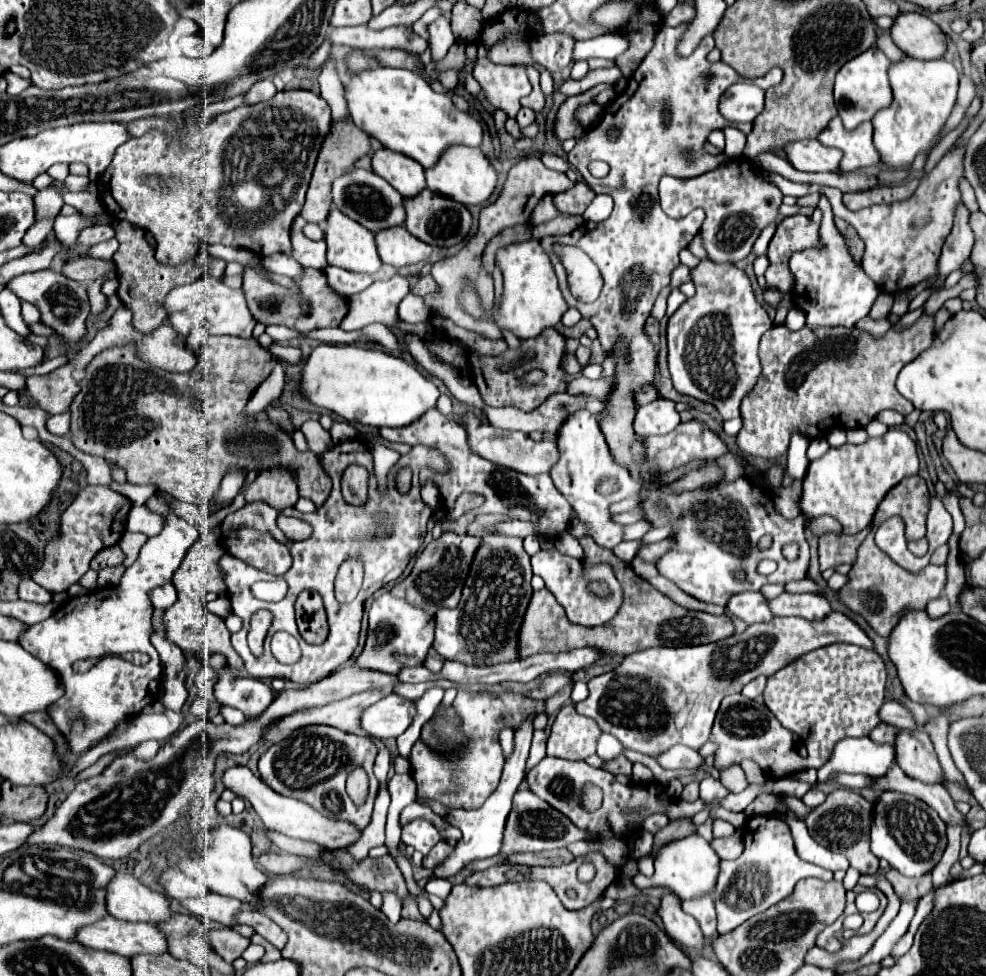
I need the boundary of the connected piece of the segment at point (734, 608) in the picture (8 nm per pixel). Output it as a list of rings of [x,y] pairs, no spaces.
[[[744,592],[744,594],[736,594],[730,602],[728,602],[728,610],[738,616],[740,620],[744,620],[748,626],[756,624],[756,622],[770,622],[774,618],[768,600],[764,598],[762,592]]]

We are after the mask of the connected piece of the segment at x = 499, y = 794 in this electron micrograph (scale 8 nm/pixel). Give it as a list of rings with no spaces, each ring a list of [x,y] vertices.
[[[528,718],[526,722],[522,722],[522,726],[514,732],[514,752],[512,756],[506,760],[504,764],[504,772],[502,772],[502,780],[496,788],[496,792],[488,798],[488,802],[484,802],[484,806],[480,810],[464,810],[454,809],[450,810],[446,808],[440,802],[433,800],[422,800],[422,802],[429,806],[433,812],[440,816],[446,816],[446,820],[454,826],[458,826],[462,830],[462,840],[456,844],[456,850],[454,854],[434,870],[434,874],[438,878],[448,878],[448,876],[454,876],[458,874],[468,862],[472,860],[478,860],[478,858],[488,858],[488,856],[496,856],[500,854],[500,848],[502,848],[502,838],[504,838],[504,826],[506,826],[506,818],[512,810],[512,798],[520,786],[520,782],[524,780],[524,764],[526,764],[526,758],[528,758],[528,750],[530,750],[530,742],[532,742],[532,718]]]

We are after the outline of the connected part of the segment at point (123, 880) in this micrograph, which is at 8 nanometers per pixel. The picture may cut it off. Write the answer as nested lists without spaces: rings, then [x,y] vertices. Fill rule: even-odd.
[[[120,874],[108,886],[108,912],[124,922],[160,924],[172,918],[168,896],[154,892],[130,874]]]

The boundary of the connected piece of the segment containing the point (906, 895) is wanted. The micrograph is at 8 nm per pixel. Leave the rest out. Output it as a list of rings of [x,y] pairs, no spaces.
[[[890,870],[890,872],[886,874],[886,880],[894,886],[894,892],[898,894],[898,898],[900,898],[902,902],[918,900],[918,898],[922,898],[926,892],[932,890],[932,880],[930,880],[930,876],[928,876],[928,878],[914,880],[914,878],[904,878],[898,870]]]

